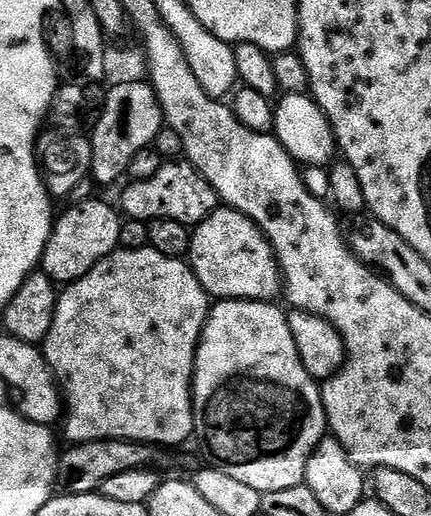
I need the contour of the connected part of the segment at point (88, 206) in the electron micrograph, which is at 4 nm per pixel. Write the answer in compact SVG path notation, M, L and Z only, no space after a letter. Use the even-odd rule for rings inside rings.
M81 201L53 222L47 247L41 256L40 268L54 283L78 281L91 267L110 257L120 246L120 229L123 217L105 201Z

